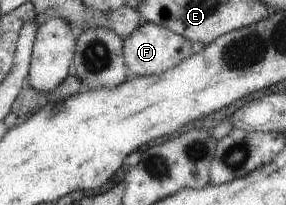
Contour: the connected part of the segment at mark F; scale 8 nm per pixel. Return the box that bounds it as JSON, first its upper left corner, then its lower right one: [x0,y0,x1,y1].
[124,21,191,76]

